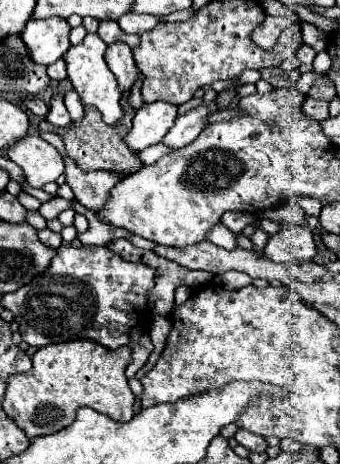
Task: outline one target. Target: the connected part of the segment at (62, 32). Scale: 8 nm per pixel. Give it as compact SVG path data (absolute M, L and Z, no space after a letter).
M31 18L25 24L23 30L23 42L29 48L29 56L43 66L53 64L57 58L69 50L71 26L63 18L49 18L49 20L37 20Z

